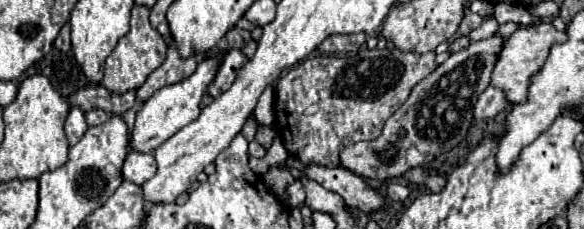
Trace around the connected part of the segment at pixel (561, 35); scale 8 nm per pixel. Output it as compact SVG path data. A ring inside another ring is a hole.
M539 22L539 24L531 24L531 26L515 30L503 42L503 46L501 46L499 54L497 54L497 62L495 62L495 68L491 72L491 86L503 90L505 98L511 104L525 102L531 74L537 72L537 68L541 68L541 64L545 64L545 60L549 56L549 48L553 44L557 44L557 42L565 42L565 32L555 30L551 22Z

